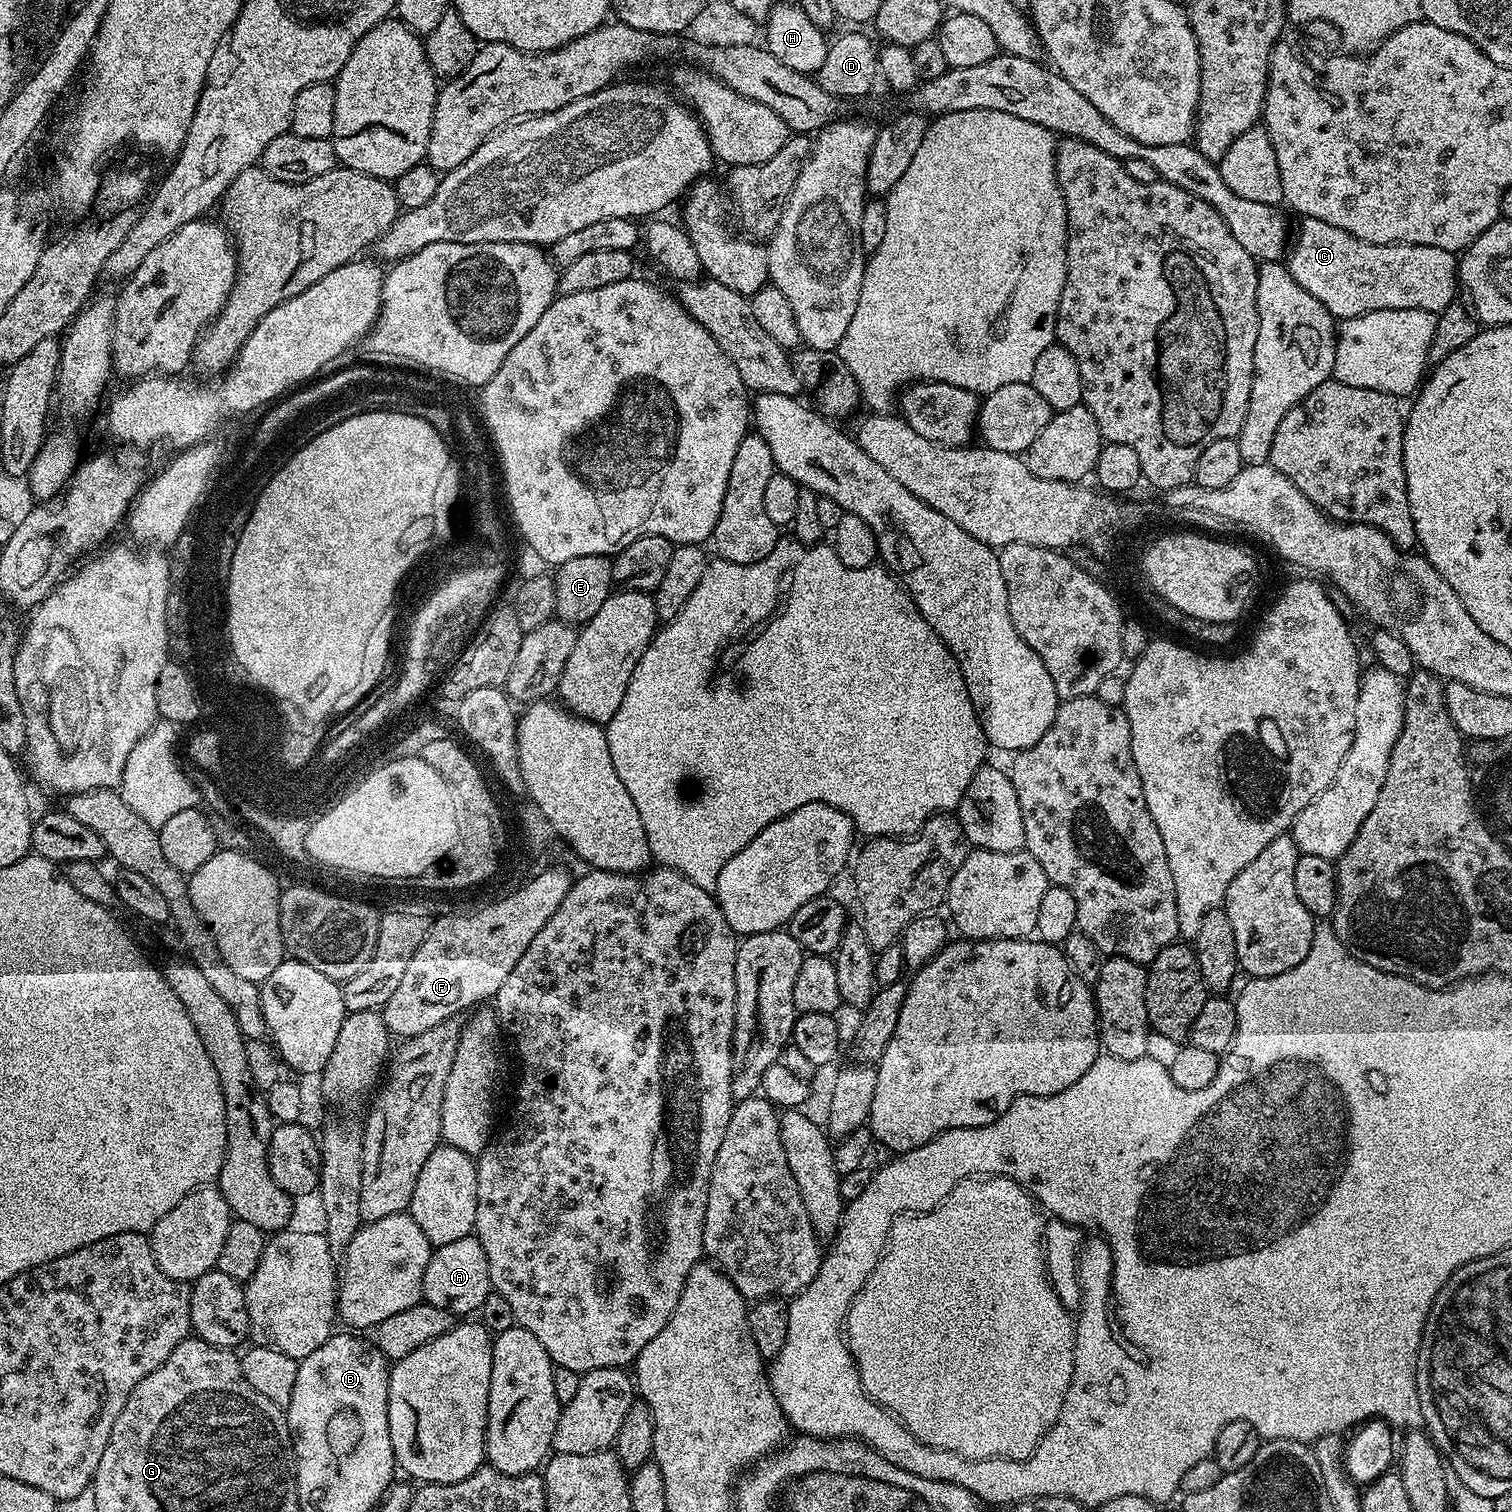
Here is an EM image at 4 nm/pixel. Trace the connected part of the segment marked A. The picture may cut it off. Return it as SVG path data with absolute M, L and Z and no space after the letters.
M475 1235L458 1238L458 1242L441 1244L433 1251L426 1266L426 1274L422 1278L422 1290L423 1299L434 1306L442 1306L442 1310L450 1310L457 1314L479 1313L482 1302L486 1302L488 1293L493 1291L493 1286L490 1282L486 1250L482 1250Z

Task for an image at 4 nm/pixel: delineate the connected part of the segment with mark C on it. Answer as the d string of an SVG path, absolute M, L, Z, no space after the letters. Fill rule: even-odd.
M1303 217L1299 221L1300 229L1295 229L1290 251L1286 256L1288 273L1306 290L1306 294L1314 294L1322 306L1337 321L1343 322L1370 314L1374 310L1426 310L1441 313L1458 296L1458 260L1453 253L1438 250L1438 246L1418 246L1417 244L1371 244L1362 242L1362 238L1354 238L1354 234L1346 234L1346 230L1338 230L1338 226L1330 226L1330 222L1318 222L1318 218Z

